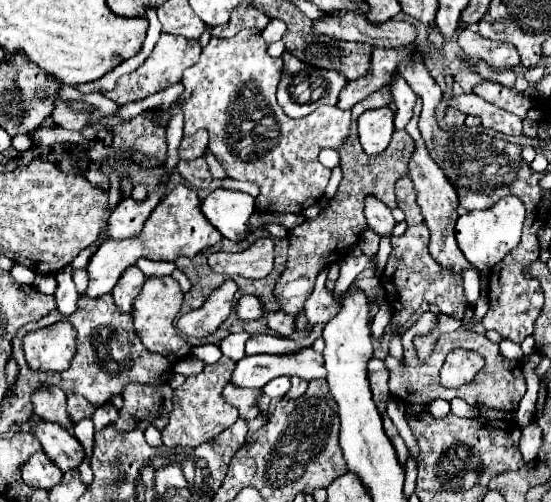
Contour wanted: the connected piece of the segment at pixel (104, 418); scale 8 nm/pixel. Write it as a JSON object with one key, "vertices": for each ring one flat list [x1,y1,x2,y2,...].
{"vertices":[[110,403,98,407,92,415,95,430,103,429,108,424,114,422,118,416,119,409]]}

